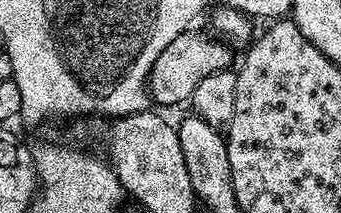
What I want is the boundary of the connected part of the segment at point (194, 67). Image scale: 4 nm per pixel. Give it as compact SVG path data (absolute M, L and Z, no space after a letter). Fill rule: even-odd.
M193 32L181 33L179 39L174 39L165 48L163 55L155 59L147 82L147 92L154 106L177 105L180 101L188 102L199 79L207 79L207 75L215 71L223 71L234 64L232 62L234 50L224 41L214 39L208 32L205 32L206 34Z

